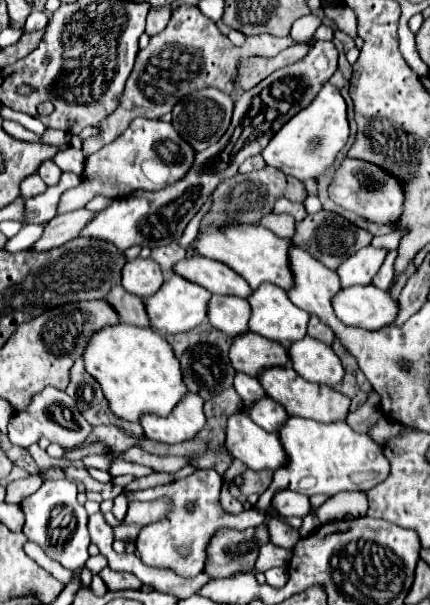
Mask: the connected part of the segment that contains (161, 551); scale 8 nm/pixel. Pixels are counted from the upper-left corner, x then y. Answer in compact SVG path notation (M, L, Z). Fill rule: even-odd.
M196 469L192 475L178 479L174 483L128 493L130 501L132 499L154 501L160 497L170 499L170 511L162 521L156 521L140 529L136 537L136 551L140 553L140 559L144 564L168 567L182 577L196 577L198 573L202 573L206 561L206 545L216 529L220 527L248 529L248 527L258 527L266 521L266 513L260 511L258 507L250 507L240 515L226 513L220 505L220 475L214 469ZM188 503L196 503L196 509L192 513L186 511Z

